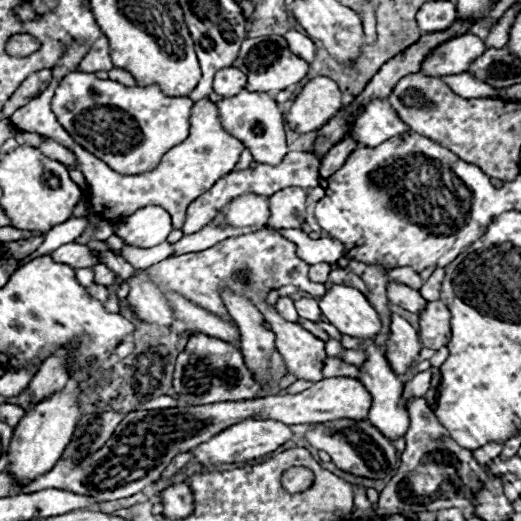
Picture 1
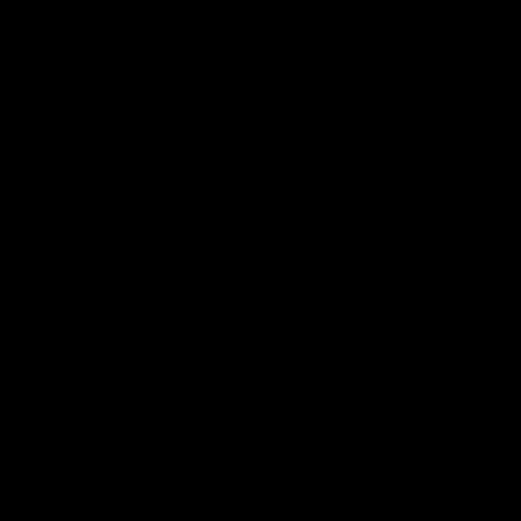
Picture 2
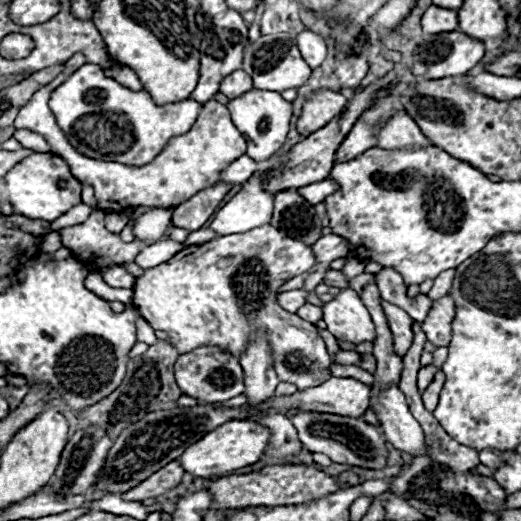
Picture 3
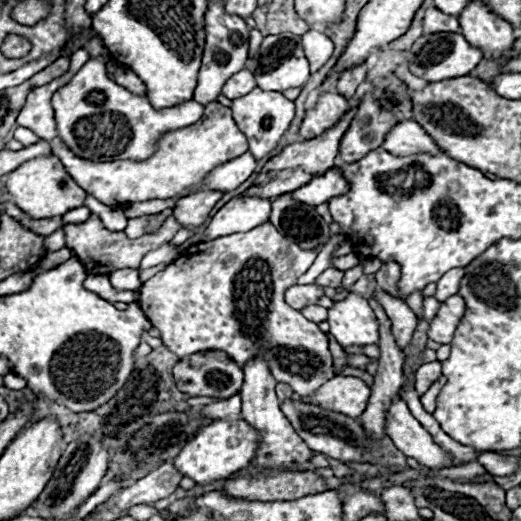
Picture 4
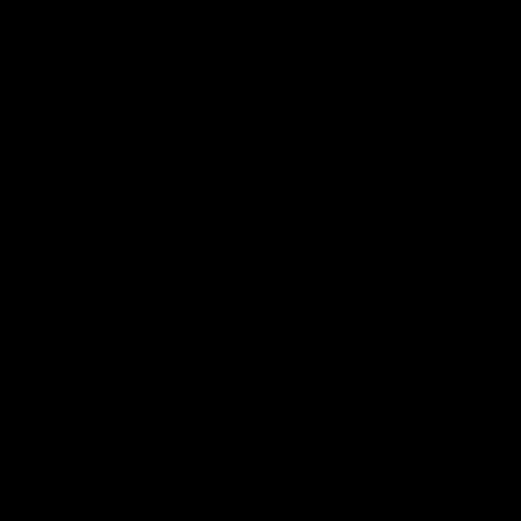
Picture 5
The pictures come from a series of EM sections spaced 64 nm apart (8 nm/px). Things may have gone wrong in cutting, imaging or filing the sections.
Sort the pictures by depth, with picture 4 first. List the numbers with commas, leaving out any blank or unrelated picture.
4, 3, 1

